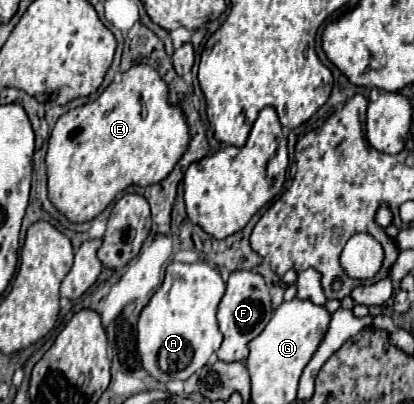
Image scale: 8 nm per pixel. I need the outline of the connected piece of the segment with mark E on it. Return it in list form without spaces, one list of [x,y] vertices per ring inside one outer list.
[[[136,64],[132,66],[128,72],[124,72],[122,80],[120,82],[112,82],[94,102],[90,104],[84,104],[84,106],[78,106],[78,108],[72,108],[68,110],[64,116],[58,118],[56,126],[52,128],[52,134],[50,134],[50,146],[48,146],[48,154],[46,154],[46,172],[48,172],[48,198],[50,202],[70,220],[70,222],[90,222],[92,218],[96,218],[122,190],[126,190],[128,186],[150,186],[150,184],[156,184],[160,180],[164,180],[172,168],[178,164],[178,160],[182,158],[184,150],[188,150],[188,142],[190,142],[190,130],[188,130],[188,122],[184,118],[184,112],[180,110],[180,106],[176,104],[170,104],[168,100],[168,86],[166,82],[160,78],[160,74],[148,66],[148,64]]]

